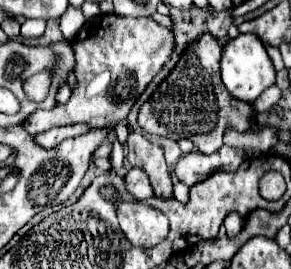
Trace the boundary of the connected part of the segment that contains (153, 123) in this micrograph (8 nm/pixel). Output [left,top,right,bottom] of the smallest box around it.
[138,34,258,154]

